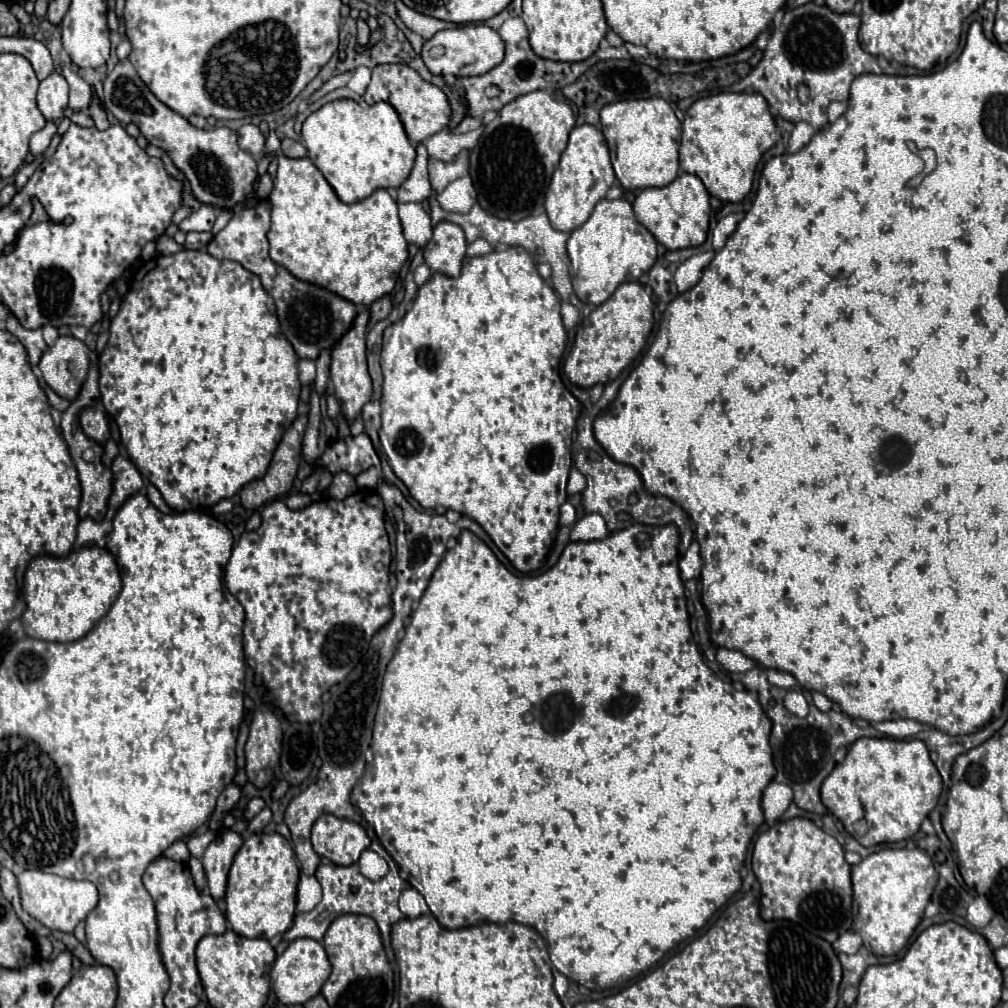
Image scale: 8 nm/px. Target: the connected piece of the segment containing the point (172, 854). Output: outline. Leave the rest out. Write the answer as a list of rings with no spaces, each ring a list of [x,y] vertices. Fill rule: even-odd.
[[[178,840],[178,842],[174,842],[161,857],[176,860],[176,862],[188,862],[188,860],[190,860],[190,852],[188,852],[186,842],[184,842],[184,840]]]

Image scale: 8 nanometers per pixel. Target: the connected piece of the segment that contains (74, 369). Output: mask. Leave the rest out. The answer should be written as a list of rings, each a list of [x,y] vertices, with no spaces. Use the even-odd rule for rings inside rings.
[[[60,336],[54,346],[42,354],[38,366],[46,384],[58,396],[72,402],[88,376],[88,346],[74,336]]]

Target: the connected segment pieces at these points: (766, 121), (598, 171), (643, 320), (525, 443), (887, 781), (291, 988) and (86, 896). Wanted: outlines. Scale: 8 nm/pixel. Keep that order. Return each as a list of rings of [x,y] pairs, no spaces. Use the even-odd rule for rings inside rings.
[[[722,92],[696,100],[682,124],[680,168],[696,174],[706,190],[724,202],[742,202],[752,188],[754,170],[762,154],[780,140],[768,102],[760,94]]]
[[[582,124],[572,128],[568,138],[568,148],[562,152],[560,164],[554,170],[546,192],[544,206],[550,224],[560,232],[572,232],[578,226],[582,226],[586,218],[590,218],[596,202],[606,196],[614,180],[616,176],[610,164],[610,154],[608,154],[608,144],[604,134],[592,124]]]
[[[640,282],[620,284],[616,292],[578,326],[576,342],[564,360],[564,374],[568,380],[580,388],[592,388],[618,378],[618,374],[642,352],[648,340],[654,324],[652,308],[652,295]]]
[[[514,246],[504,252],[490,252],[486,256],[464,258],[462,274],[458,278],[434,274],[422,288],[418,288],[410,312],[396,324],[388,326],[383,333],[380,352],[383,374],[380,442],[384,446],[384,452],[390,460],[394,474],[406,484],[406,488],[422,508],[436,509],[442,506],[446,510],[456,510],[476,520],[492,538],[492,542],[502,550],[502,554],[512,562],[512,566],[520,572],[534,572],[540,568],[540,562],[544,560],[544,556],[548,554],[550,546],[556,540],[560,506],[568,498],[566,488],[572,466],[570,436],[580,416],[580,402],[564,388],[560,378],[560,358],[564,354],[564,348],[566,348],[566,330],[562,326],[562,316],[560,316],[560,298],[540,278],[536,264],[522,246]]]
[[[860,738],[844,758],[836,764],[822,784],[824,806],[844,824],[844,830],[854,836],[862,846],[876,846],[882,842],[900,842],[920,830],[922,820],[934,810],[942,792],[942,778],[928,756],[922,740],[892,740],[892,738]]]
[[[298,938],[276,958],[276,962],[270,970],[270,980],[272,980],[272,988],[278,996],[278,1000],[282,1004],[288,1004],[288,1006],[290,1004],[304,1004],[310,998],[314,998],[316,994],[320,994],[322,984],[330,976],[330,970],[332,970],[332,966],[326,956],[324,946],[312,938]]]
[[[24,870],[18,874],[18,886],[22,896],[22,908],[50,930],[72,932],[76,924],[84,920],[88,912],[94,910],[94,906],[98,904],[98,890],[88,880],[70,880],[40,870]]]

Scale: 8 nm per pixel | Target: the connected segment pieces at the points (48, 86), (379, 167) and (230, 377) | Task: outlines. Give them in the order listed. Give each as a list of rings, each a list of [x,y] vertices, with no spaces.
[[[52,72],[40,82],[38,108],[46,120],[60,120],[68,108],[68,82],[62,74]]]
[[[350,98],[328,102],[304,120],[302,142],[308,158],[346,204],[364,200],[378,188],[398,188],[408,178],[416,158],[416,150],[388,102],[372,106],[362,106]]]
[[[182,250],[172,256],[156,256],[144,264],[142,276],[134,280],[130,292],[126,294],[126,300],[120,306],[118,316],[110,324],[110,338],[100,356],[100,392],[102,392],[104,408],[116,420],[120,428],[122,444],[126,446],[130,460],[138,466],[140,474],[160,490],[166,504],[176,512],[206,510],[216,502],[220,502],[222,498],[232,498],[250,480],[262,478],[266,474],[266,468],[272,460],[272,454],[284,430],[296,418],[298,398],[300,398],[298,356],[294,354],[294,348],[282,334],[274,310],[276,310],[274,300],[270,298],[270,294],[266,294],[260,278],[256,274],[250,274],[242,264],[216,260],[214,256],[202,250]]]

